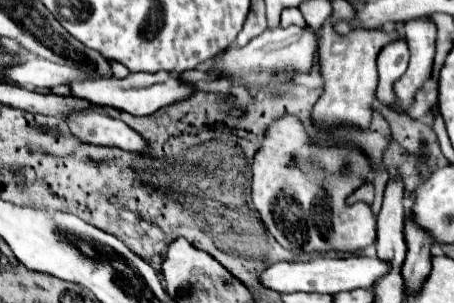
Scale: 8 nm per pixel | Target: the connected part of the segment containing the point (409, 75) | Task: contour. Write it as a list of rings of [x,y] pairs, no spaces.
[[[430,17],[410,19],[404,25],[404,35],[410,47],[410,63],[406,73],[394,83],[394,95],[398,107],[408,113],[410,105],[416,99],[418,89],[430,79],[432,61],[434,61],[434,43],[436,43],[436,25]]]

